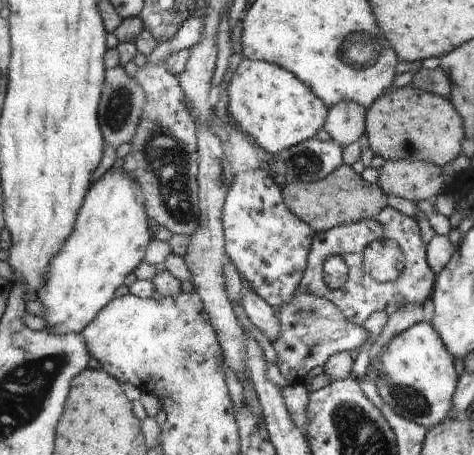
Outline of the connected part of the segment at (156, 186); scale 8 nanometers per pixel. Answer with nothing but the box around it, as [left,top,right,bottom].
[121,63,199,236]

